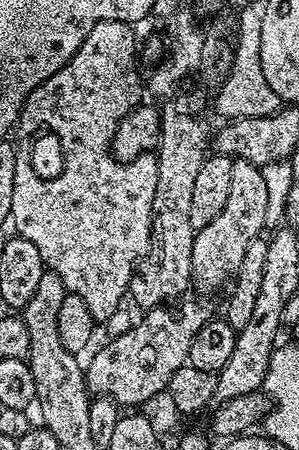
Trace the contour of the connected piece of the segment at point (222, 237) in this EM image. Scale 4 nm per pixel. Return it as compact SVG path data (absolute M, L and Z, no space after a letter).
M241 158L235 159L230 197L226 199L222 213L216 217L214 224L206 224L206 228L196 231L192 241L192 281L197 287L216 290L219 286L227 287L235 279L250 240L265 233L268 203L269 195L261 167Z

